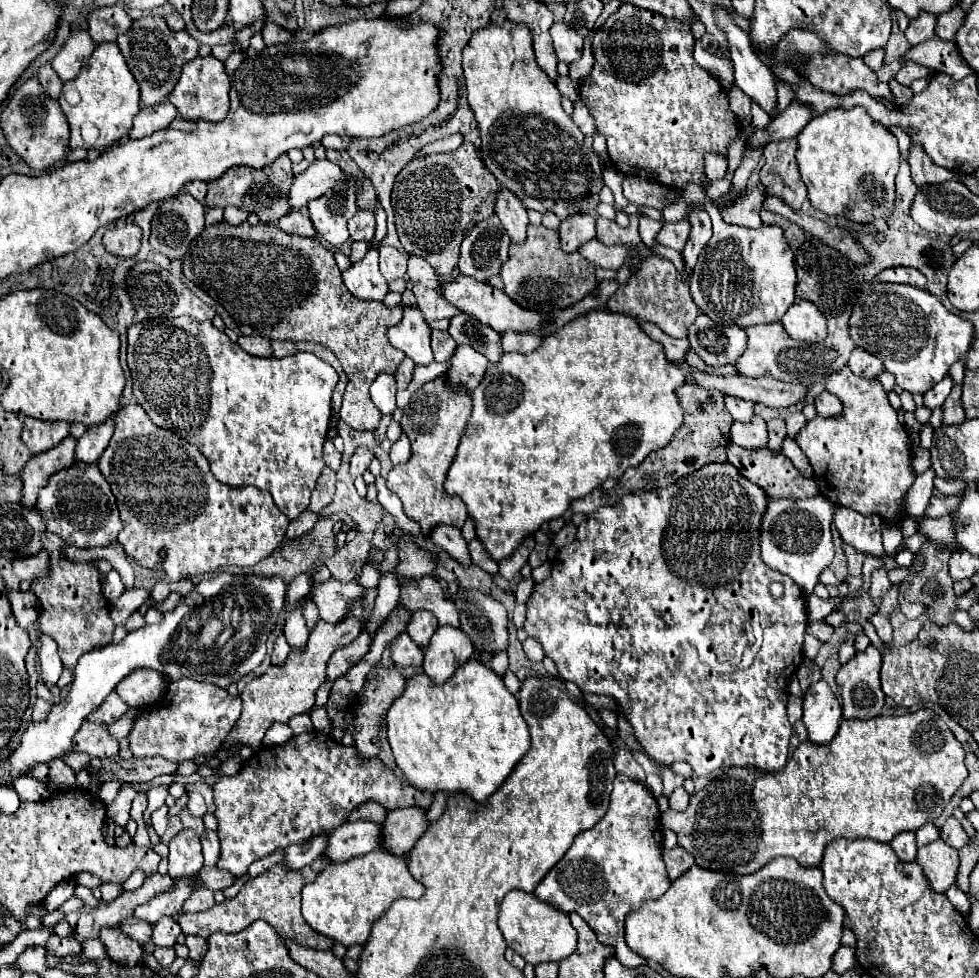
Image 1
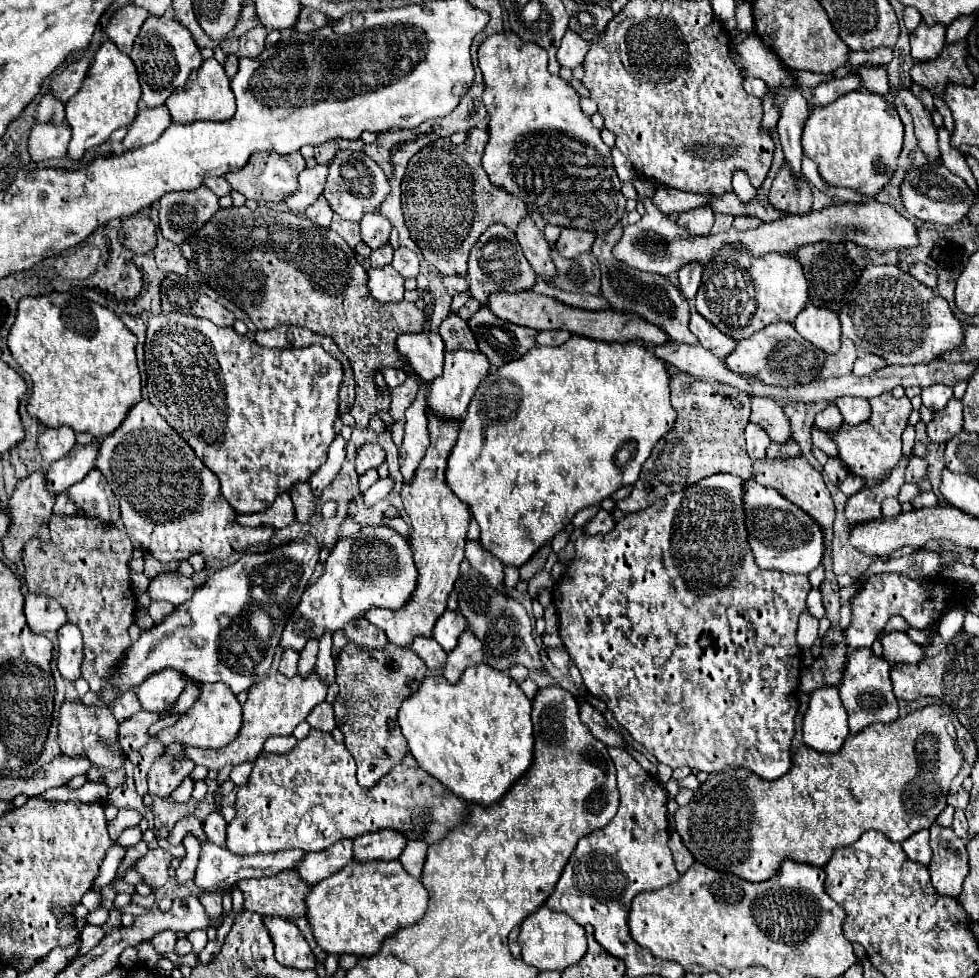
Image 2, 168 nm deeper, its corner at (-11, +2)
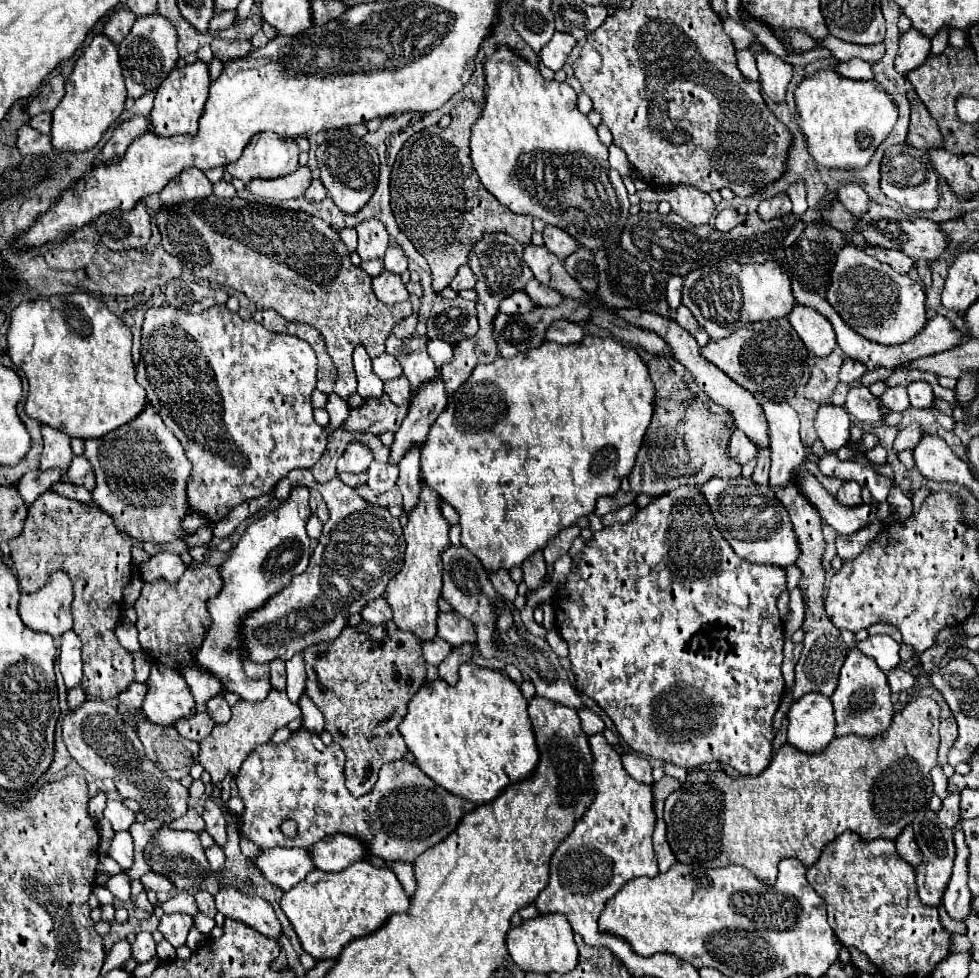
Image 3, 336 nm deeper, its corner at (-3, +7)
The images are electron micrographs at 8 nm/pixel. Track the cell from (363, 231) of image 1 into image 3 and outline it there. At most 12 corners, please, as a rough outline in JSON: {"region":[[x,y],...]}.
{"region":[[378,219],[358,227],[362,261],[382,259],[388,249],[388,231]]}

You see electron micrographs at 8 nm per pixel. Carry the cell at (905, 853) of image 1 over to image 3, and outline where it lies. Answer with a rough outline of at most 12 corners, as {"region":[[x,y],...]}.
{"region":[[910,825],[898,835],[896,851],[912,867],[922,863]]}

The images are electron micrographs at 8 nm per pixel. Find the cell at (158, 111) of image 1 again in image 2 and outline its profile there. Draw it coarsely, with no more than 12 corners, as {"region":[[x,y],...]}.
{"region":[[144,108],[122,146],[154,142],[172,124],[168,108]]}

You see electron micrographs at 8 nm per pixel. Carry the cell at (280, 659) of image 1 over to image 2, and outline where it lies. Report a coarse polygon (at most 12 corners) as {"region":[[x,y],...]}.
{"region":[[284,650],[278,670],[286,678],[298,674],[296,650]]}

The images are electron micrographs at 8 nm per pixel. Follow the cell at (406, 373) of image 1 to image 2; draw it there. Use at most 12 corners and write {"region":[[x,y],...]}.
{"region":[[408,374],[398,390],[392,390],[390,414],[405,422],[406,408],[414,402],[422,378]]}

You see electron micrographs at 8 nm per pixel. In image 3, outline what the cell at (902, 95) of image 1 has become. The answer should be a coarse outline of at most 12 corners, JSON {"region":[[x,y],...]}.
{"region":[[906,81],[910,127],[906,143],[922,151],[942,147],[928,109]]}

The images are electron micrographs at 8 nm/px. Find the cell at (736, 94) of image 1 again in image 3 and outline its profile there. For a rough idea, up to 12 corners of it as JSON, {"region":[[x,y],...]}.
{"region":[[750,49],[738,51],[738,69],[758,81],[756,59]]}

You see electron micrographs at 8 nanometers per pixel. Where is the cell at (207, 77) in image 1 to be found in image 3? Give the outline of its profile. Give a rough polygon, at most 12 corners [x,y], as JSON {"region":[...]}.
{"region":[[202,61],[170,73],[150,111],[160,137],[194,135],[210,77]]}

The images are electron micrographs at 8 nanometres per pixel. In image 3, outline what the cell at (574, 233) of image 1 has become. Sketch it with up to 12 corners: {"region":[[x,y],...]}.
{"region":[[546,225],[546,249],[564,261],[578,247],[568,233]]}

